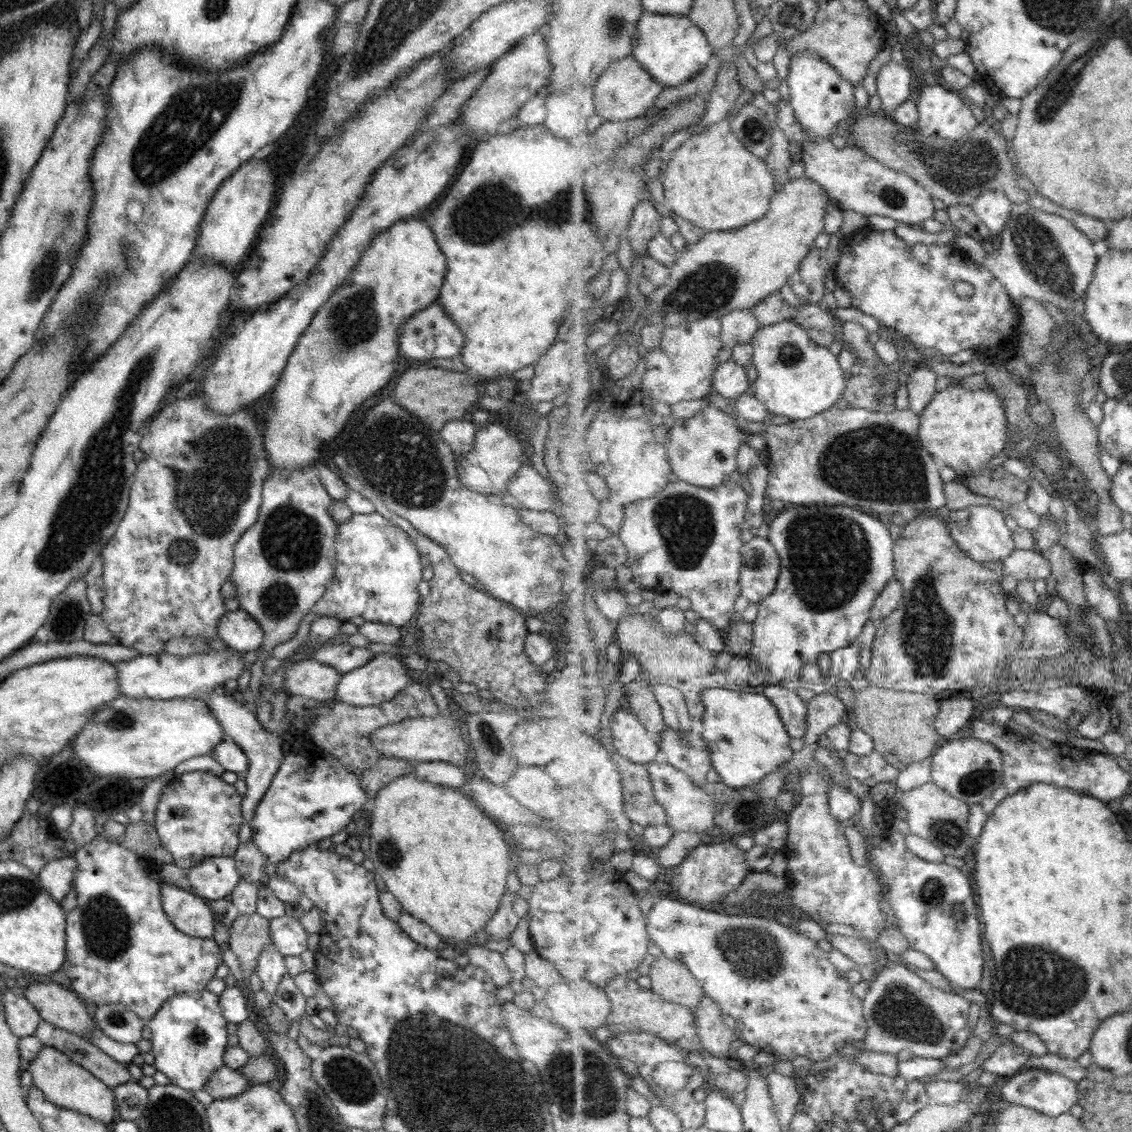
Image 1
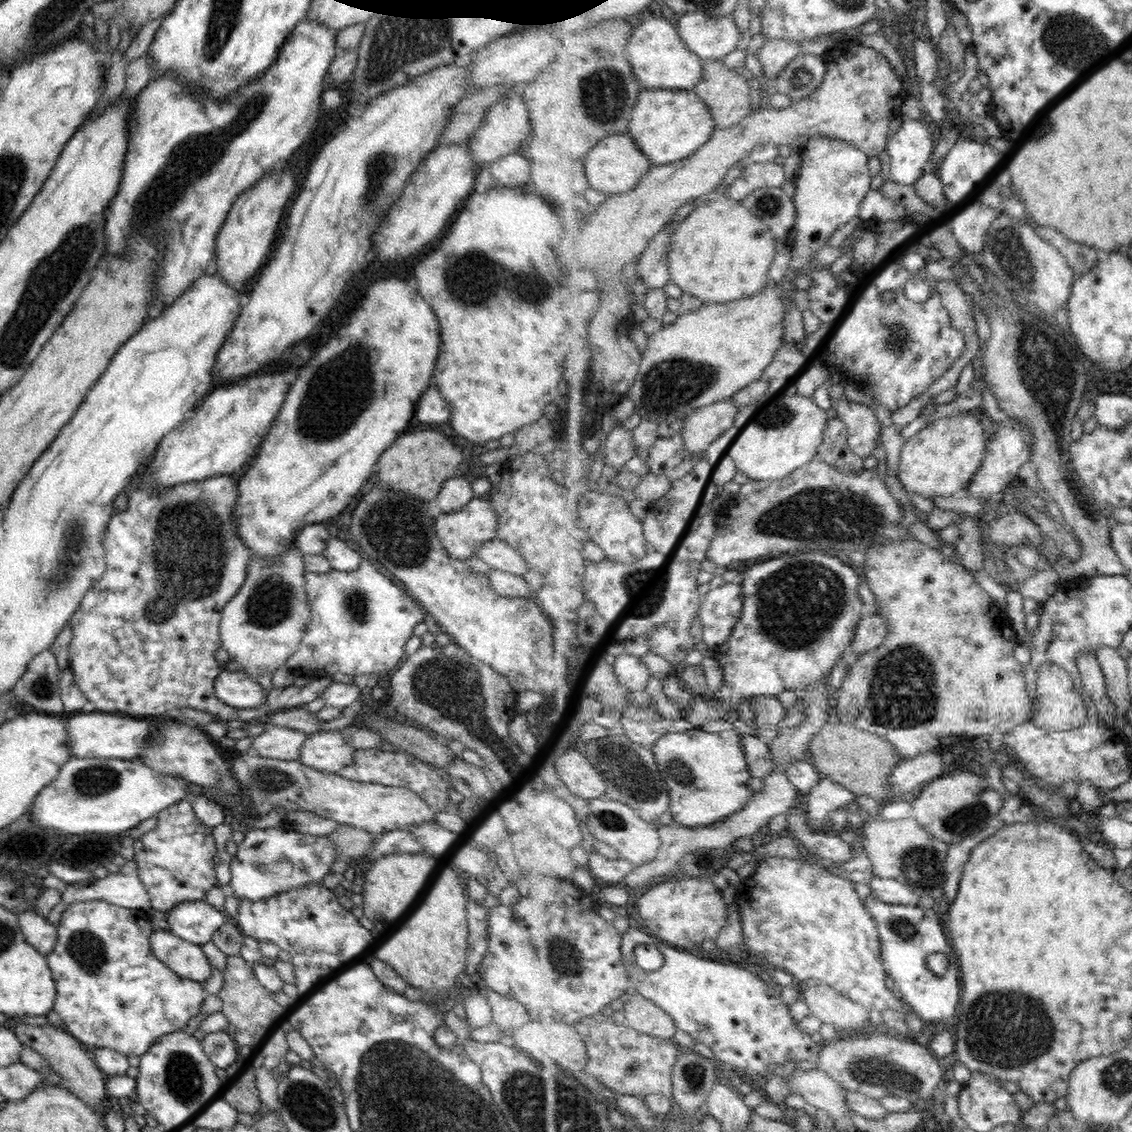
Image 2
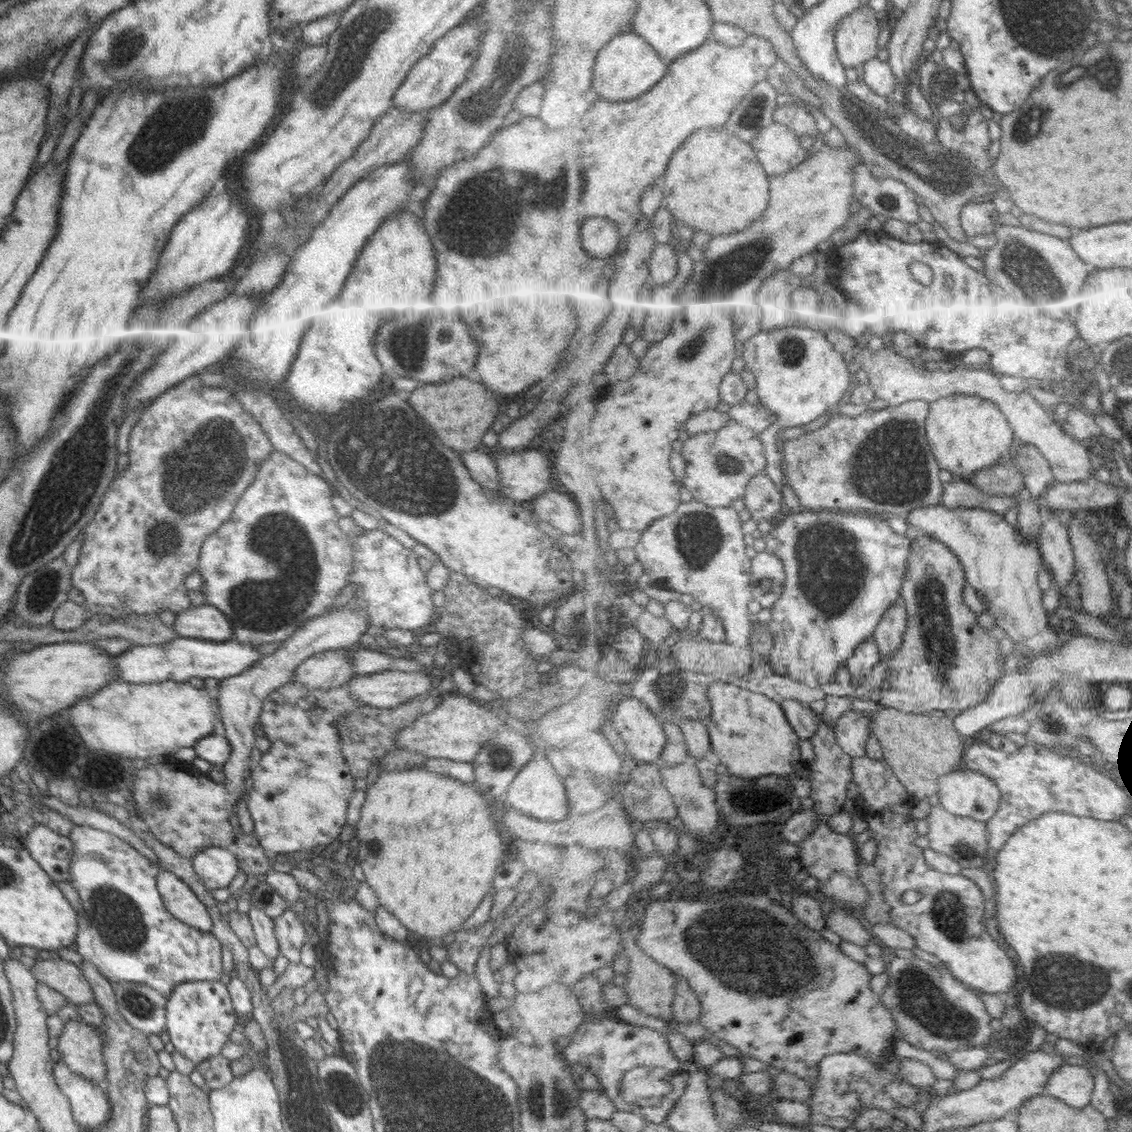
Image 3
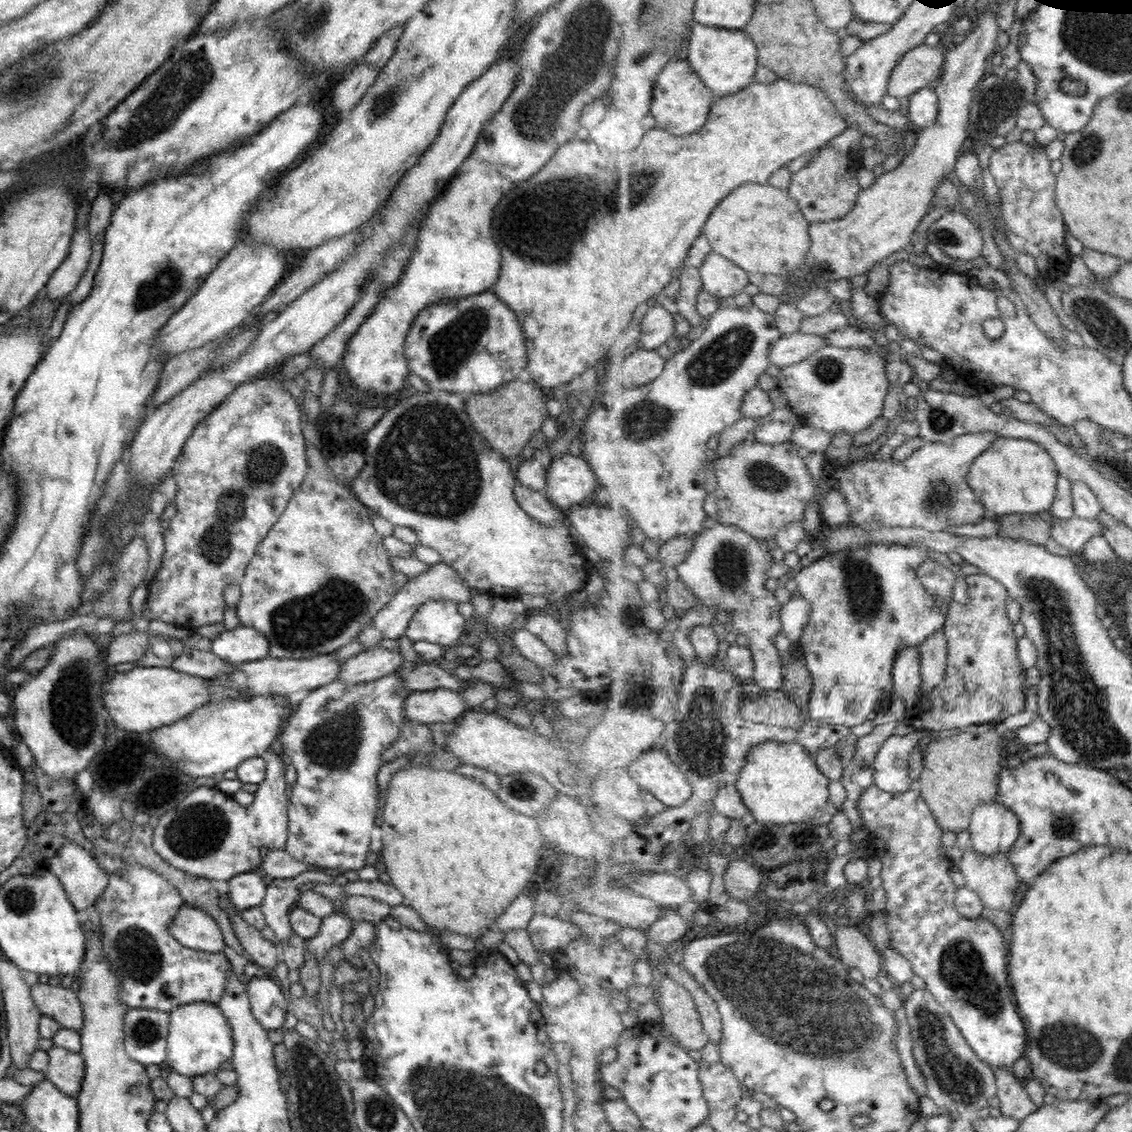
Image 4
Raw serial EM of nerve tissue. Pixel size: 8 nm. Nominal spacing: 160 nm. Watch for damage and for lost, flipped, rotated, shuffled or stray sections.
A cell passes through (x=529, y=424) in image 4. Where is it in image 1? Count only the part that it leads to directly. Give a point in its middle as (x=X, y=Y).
(x=436, y=395)

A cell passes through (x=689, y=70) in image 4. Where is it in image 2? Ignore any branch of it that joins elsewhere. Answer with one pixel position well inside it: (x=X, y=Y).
(x=615, y=167)

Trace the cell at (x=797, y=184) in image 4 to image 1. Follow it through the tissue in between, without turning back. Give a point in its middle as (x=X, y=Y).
(x=780, y=159)

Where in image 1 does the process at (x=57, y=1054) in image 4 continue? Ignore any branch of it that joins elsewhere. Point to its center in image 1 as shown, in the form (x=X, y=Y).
(x=67, y=1085)

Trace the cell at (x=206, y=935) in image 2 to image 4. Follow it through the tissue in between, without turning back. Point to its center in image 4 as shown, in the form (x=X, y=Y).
(x=245, y=891)

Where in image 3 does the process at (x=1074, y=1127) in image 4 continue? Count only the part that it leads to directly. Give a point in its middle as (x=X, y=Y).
(x=1000, y=1098)

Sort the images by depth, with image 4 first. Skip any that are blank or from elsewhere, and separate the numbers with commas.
4, 3, 1, 2

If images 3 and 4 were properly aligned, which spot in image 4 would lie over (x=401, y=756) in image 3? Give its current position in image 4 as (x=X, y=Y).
(x=422, y=771)

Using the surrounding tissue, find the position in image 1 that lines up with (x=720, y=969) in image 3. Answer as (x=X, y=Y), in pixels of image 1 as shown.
(x=731, y=966)

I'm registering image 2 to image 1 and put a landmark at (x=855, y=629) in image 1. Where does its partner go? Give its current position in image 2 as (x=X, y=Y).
(x=823, y=672)

